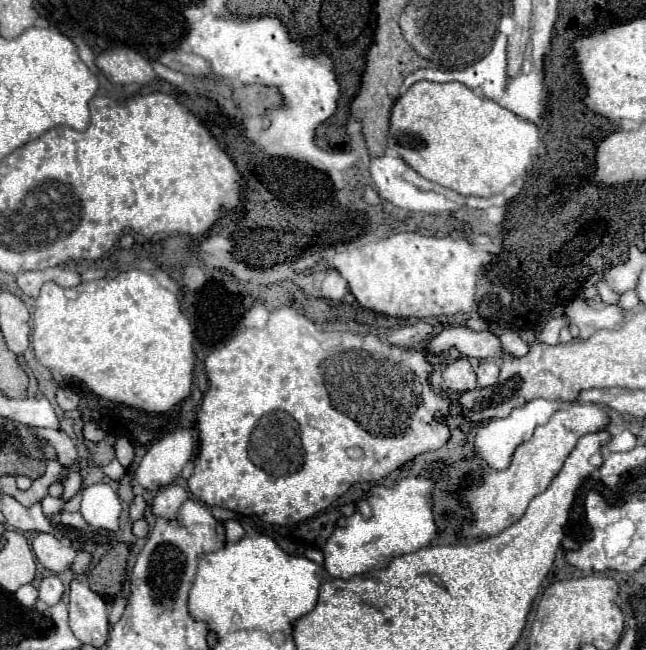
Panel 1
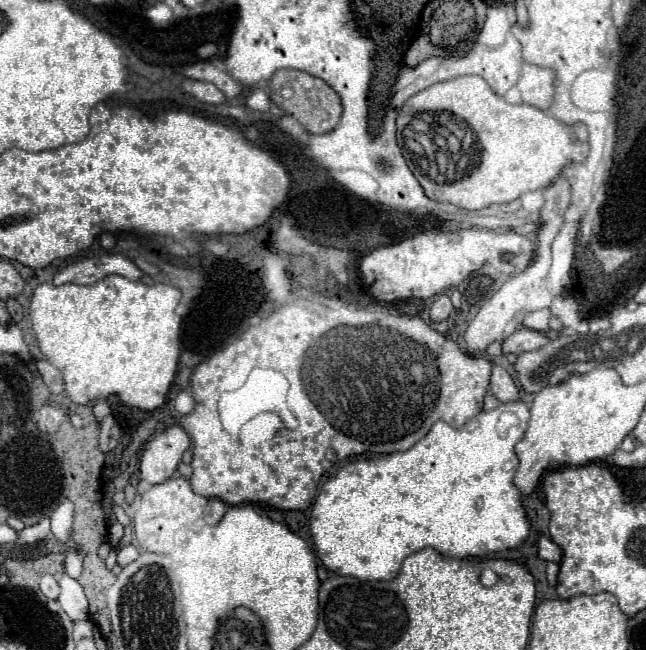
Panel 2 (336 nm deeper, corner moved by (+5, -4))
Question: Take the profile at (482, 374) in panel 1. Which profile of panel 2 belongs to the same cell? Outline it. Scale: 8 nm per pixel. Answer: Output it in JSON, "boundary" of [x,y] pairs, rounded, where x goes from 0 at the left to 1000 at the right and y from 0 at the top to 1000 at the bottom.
{"boundary":[[[765,563],[762,566],[759,600],[774,618],[793,618],[793,615],[802,612],[802,597],[799,597],[793,578],[777,563]]]}

